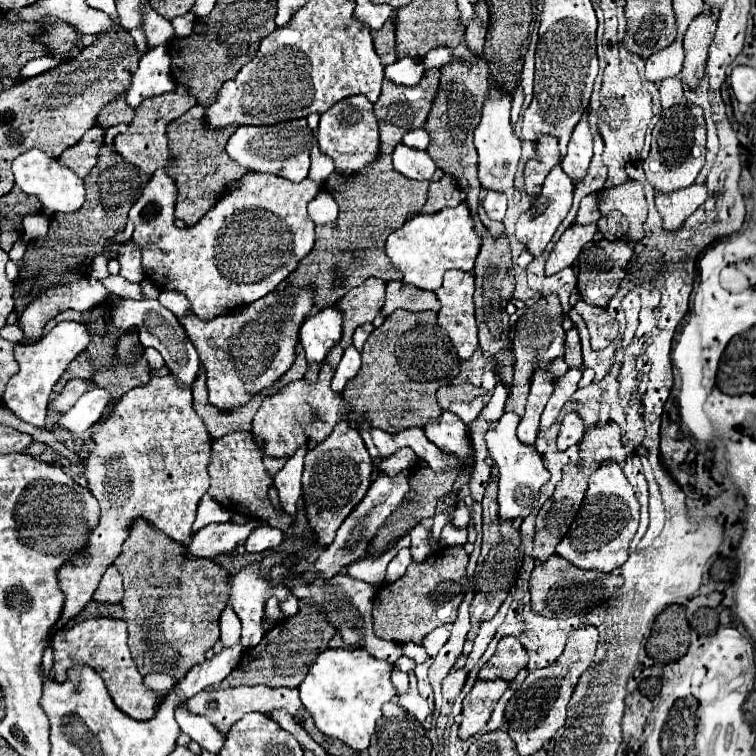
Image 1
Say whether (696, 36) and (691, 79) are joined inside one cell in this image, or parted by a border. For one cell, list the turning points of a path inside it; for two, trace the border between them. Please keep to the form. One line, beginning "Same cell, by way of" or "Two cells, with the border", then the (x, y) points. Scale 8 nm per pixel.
Same cell, by way of (695, 58)

